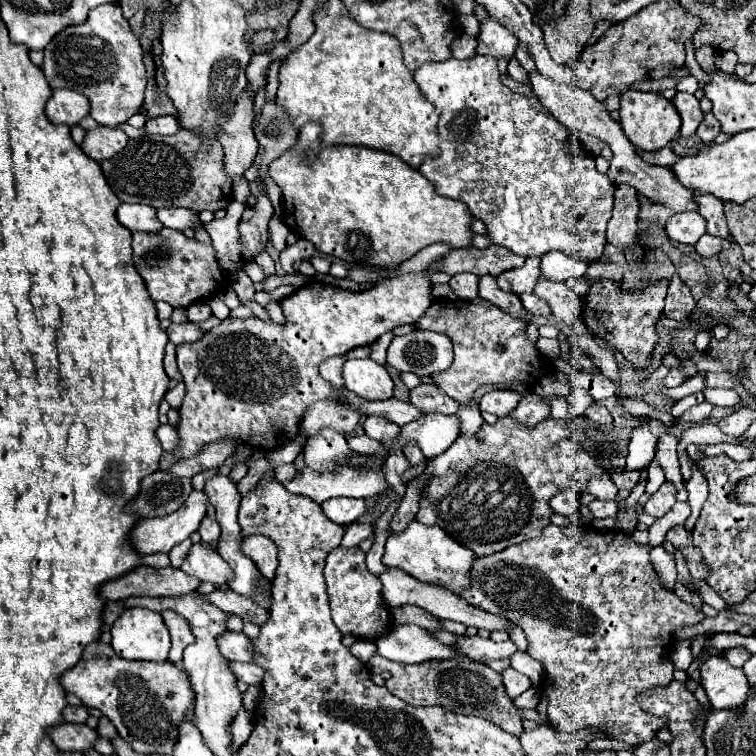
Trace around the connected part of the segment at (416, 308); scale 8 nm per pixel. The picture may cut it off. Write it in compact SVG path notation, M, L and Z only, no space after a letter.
M404 274L392 280L386 280L384 284L372 286L364 292L350 292L342 290L338 286L326 284L326 282L310 282L294 294L286 296L282 300L282 314L286 318L284 324L276 324L272 320L260 320L256 316L250 316L246 320L232 320L226 318L220 326L212 328L204 334L202 340L194 344L182 344L176 346L176 362L178 370L182 374L182 382L186 386L186 396L180 406L180 424L178 424L178 448L172 452L174 460L196 456L206 444L218 442L222 438L234 438L242 444L248 444L252 448L258 448L262 452L272 452L286 442L294 440L300 432L300 422L304 416L304 410L312 406L318 400L338 400L354 410L358 410L364 416L376 414L382 416L398 426L404 426L412 420L416 420L422 412L414 408L408 402L400 402L396 398L382 400L382 402L368 402L346 388L334 388L328 384L320 372L318 366L332 356L342 356L348 350L356 346L370 346L376 342L384 332L402 326L402 324L414 324L424 310L432 304L432 284L422 274Z

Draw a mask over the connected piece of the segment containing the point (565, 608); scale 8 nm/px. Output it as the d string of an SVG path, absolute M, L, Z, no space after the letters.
M546 526L544 532L538 536L538 538L532 538L528 542L522 542L522 544L514 544L512 548L506 548L502 552L496 552L496 554L490 554L490 556L484 556L484 558L478 558L472 566L472 588L470 590L464 590L460 592L460 596L464 600L468 600L472 606L476 608L484 608L486 612L496 612L500 616L508 616L508 620L512 620L514 624L518 624L526 638L528 638L528 654L538 660L546 674L548 674L548 680L552 684L552 692L548 692L548 718L550 718L550 724L554 730L562 730L562 732L576 732L580 728L586 728L586 726L592 726L592 724L616 724L616 726L622 726L624 728L624 736L622 736L622 742L630 742L630 744L642 744L642 742L648 742L652 738L656 738L656 732L662 730L662 728L668 728L668 718L666 716L652 716L648 714L636 700L638 694L650 690L650 688L656 688L656 686L668 686L672 680L674 680L674 664L668 660L668 650L664 648L666 644L670 646L674 634L680 630L680 628L688 628L688 626L696 626L700 624L706 616L702 610L698 610L694 604L688 604L684 600L680 600L674 592L666 590L658 578L658 574L654 572L652 568L652 562L650 562L650 548L652 544L648 546L640 546L632 540L630 534L622 532L622 530L608 530L608 532L598 532L594 528L580 528L580 526Z

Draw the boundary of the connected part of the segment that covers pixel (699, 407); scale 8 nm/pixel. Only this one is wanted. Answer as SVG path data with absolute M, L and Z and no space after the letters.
M704 400L702 404L696 404L696 406L692 406L690 410L686 410L682 416L674 418L674 424L680 424L680 422L692 422L692 424L700 424L702 420L710 418L712 408L714 408L714 404L710 404L710 402L706 402L706 400Z

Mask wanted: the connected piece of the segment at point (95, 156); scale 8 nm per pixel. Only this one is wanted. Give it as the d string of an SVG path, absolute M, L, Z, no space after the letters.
M98 126L90 130L82 142L82 150L88 158L102 162L118 154L128 142L128 136L120 128L110 126Z

